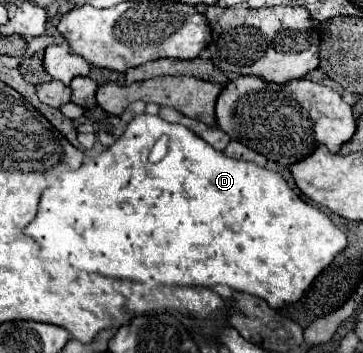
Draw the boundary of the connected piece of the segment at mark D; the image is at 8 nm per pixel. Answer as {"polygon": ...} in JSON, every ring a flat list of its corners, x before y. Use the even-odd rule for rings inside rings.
{"polygon":[[151,114,135,116,113,146,49,186,41,194,39,212,25,234,77,270,141,284,191,288,225,284,263,298,271,308,297,302,333,258,347,248,345,232,323,210,305,202,279,172,229,158,209,148,189,128],[161,136,167,136,169,142,159,140]]}

